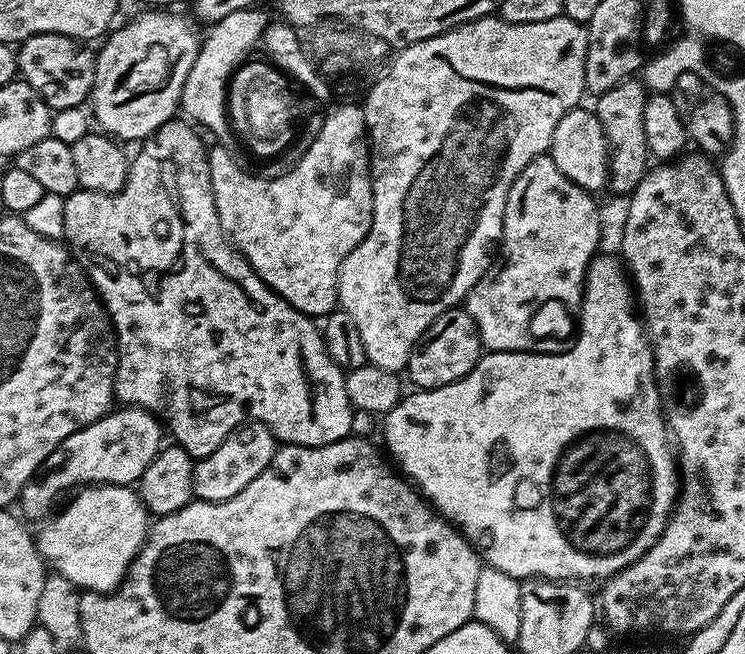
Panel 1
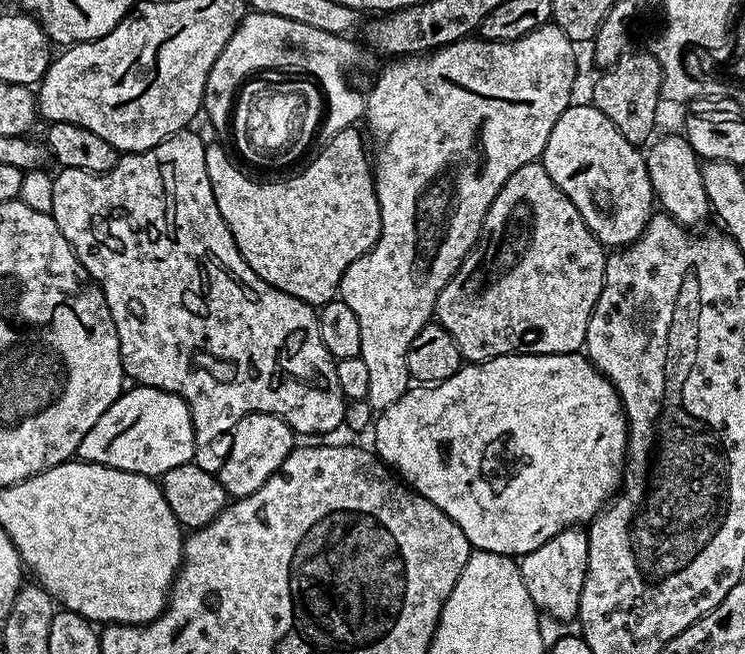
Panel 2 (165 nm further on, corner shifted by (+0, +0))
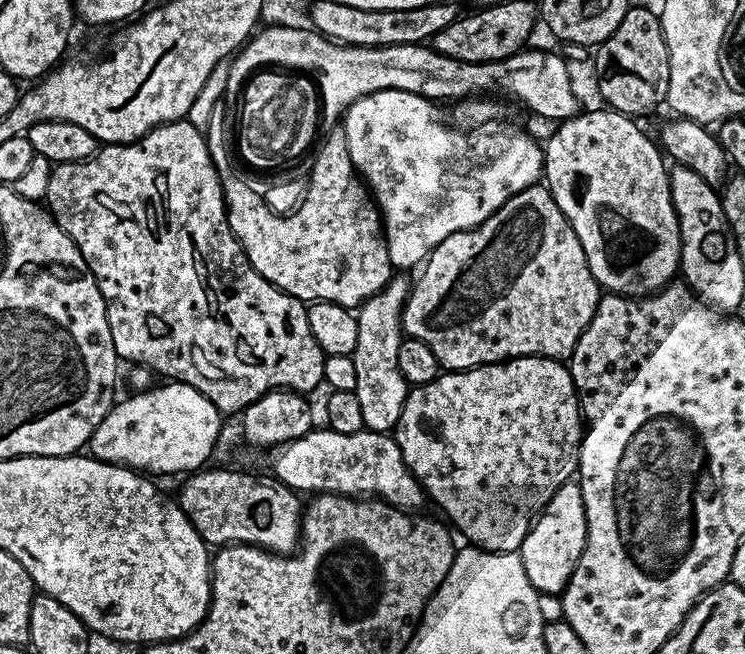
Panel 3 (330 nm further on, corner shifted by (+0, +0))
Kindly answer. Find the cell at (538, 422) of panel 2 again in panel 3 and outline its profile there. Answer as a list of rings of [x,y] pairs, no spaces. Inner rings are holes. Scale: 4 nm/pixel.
[[[520,356],[516,360],[506,360],[498,364],[483,364],[477,368],[466,368],[463,372],[445,371],[428,384],[415,385],[404,399],[400,421],[394,429],[396,445],[402,450],[406,466],[420,481],[427,499],[432,500],[445,512],[447,523],[457,533],[465,536],[469,545],[484,549],[485,552],[519,552],[520,544],[532,527],[534,517],[543,509],[545,502],[560,485],[569,483],[577,475],[580,462],[580,438],[582,417],[576,387],[567,363],[550,360],[547,356]]]

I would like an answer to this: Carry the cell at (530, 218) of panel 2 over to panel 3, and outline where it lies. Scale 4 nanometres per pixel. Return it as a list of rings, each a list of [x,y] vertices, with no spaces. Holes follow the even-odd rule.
[[[539,183],[531,184],[526,190],[514,194],[478,227],[471,228],[468,232],[450,234],[446,242],[442,242],[428,255],[426,263],[419,272],[420,277],[411,285],[408,299],[404,302],[404,313],[400,316],[403,335],[409,340],[426,342],[426,346],[434,350],[434,358],[438,358],[441,369],[453,372],[463,372],[466,368],[477,368],[483,364],[516,360],[520,356],[547,356],[550,360],[558,361],[571,357],[574,346],[578,346],[578,338],[584,333],[586,326],[590,326],[590,318],[594,318],[594,310],[602,295],[600,283],[596,281],[594,274],[590,274],[590,266],[586,262],[586,250],[582,250],[582,242],[578,242],[578,234],[574,234],[562,210],[558,210],[558,202],[554,202],[552,193]]]

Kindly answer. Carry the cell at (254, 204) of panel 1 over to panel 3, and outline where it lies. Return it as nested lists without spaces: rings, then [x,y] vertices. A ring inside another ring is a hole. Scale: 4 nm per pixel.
[[[219,111],[210,114],[206,139],[210,158],[224,185],[224,209],[228,211],[228,225],[238,238],[250,266],[269,280],[275,288],[296,296],[305,302],[325,300],[341,304],[344,308],[359,309],[365,300],[377,296],[394,275],[390,262],[388,243],[384,241],[384,226],[380,209],[363,179],[358,175],[354,162],[350,162],[350,146],[346,146],[343,127],[336,129],[324,140],[316,161],[312,164],[312,176],[308,180],[308,193],[294,212],[281,214],[270,210],[259,191],[255,192],[240,176],[232,176],[232,160],[228,157],[228,140],[224,137],[224,124]]]

